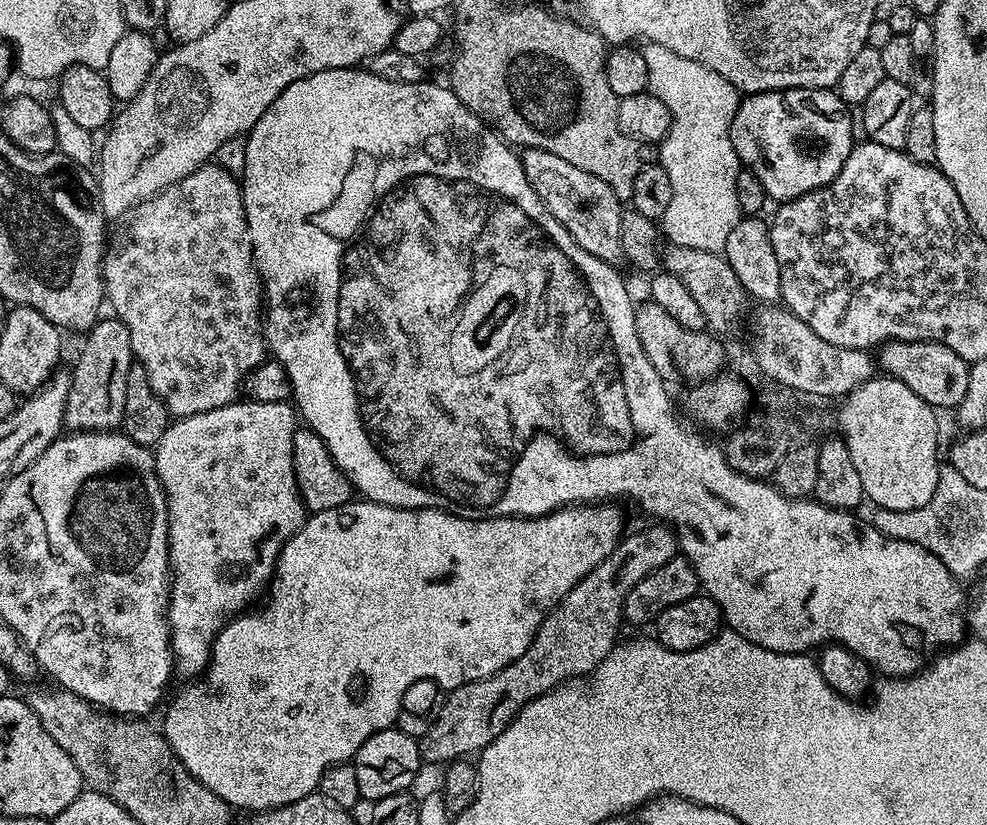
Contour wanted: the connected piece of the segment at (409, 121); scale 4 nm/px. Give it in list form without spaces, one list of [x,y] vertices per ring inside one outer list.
[[[357,66],[357,67],[354,67],[354,68],[328,68],[328,69],[327,69],[327,70],[325,70],[325,71],[324,71],[324,72],[319,72],[319,73],[318,73],[318,74],[310,74],[310,75],[309,75],[309,76],[307,76],[307,77],[306,77],[306,78],[302,78],[302,79],[301,79],[301,80],[296,80],[296,81],[294,81],[294,82],[293,82],[293,84],[291,84],[291,85],[290,85],[290,86],[286,86],[286,90],[282,90],[282,94],[278,94],[278,98],[274,98],[274,102],[273,102],[273,103],[272,103],[272,105],[271,105],[271,106],[270,106],[270,107],[268,107],[268,109],[267,109],[267,110],[266,110],[266,114],[262,114],[262,118],[258,118],[258,122],[257,122],[257,123],[256,123],[256,124],[255,124],[255,126],[254,126],[254,127],[252,127],[252,131],[251,131],[251,132],[249,132],[249,133],[247,133],[247,136],[246,136],[246,139],[247,139],[247,142],[248,142],[248,145],[247,145],[247,146],[246,146],[246,166],[245,166],[245,167],[244,167],[244,175],[243,175],[243,177],[242,177],[242,191],[243,191],[243,193],[244,193],[244,213],[245,213],[245,214],[246,214],[246,222],[247,222],[247,223],[248,223],[248,237],[249,237],[249,238],[250,238],[250,242],[251,242],[251,243],[252,243],[252,258],[253,258],[253,260],[255,260],[255,262],[256,262],[256,271],[257,271],[257,272],[259,272],[259,274],[260,274],[260,283],[261,283],[261,285],[262,285],[262,287],[263,287],[263,290],[264,290],[264,299],[263,299],[263,303],[264,303],[264,304],[265,304],[265,305],[266,305],[266,311],[265,311],[265,312],[264,312],[264,313],[263,313],[263,316],[262,316],[262,319],[263,319],[263,321],[264,321],[264,342],[265,342],[265,345],[266,345],[266,348],[267,348],[267,351],[268,351],[268,352],[269,352],[269,353],[271,353],[271,355],[272,355],[272,356],[273,356],[273,357],[274,357],[274,358],[275,358],[275,359],[276,359],[276,361],[278,361],[278,363],[279,363],[279,364],[281,364],[281,365],[282,365],[282,366],[283,366],[283,368],[284,368],[284,369],[285,369],[285,370],[286,370],[286,374],[287,374],[287,375],[288,375],[288,380],[289,380],[289,382],[291,382],[291,383],[292,383],[292,395],[291,395],[291,399],[292,399],[292,400],[293,400],[293,401],[294,401],[294,404],[295,404],[295,407],[296,407],[296,408],[297,408],[297,409],[298,409],[298,416],[299,416],[299,419],[300,419],[300,420],[301,420],[301,421],[303,421],[303,423],[304,423],[304,424],[305,424],[305,425],[307,425],[307,427],[309,427],[309,428],[311,428],[311,430],[312,430],[312,432],[313,432],[313,433],[314,433],[314,434],[318,434],[318,438],[322,438],[322,442],[323,442],[323,443],[324,443],[324,445],[325,445],[325,446],[326,446],[326,450],[327,450],[327,451],[328,451],[328,453],[330,453],[330,454],[331,454],[331,456],[332,456],[332,461],[333,461],[333,462],[334,462],[334,463],[336,463],[336,465],[337,465],[337,466],[339,466],[339,467],[340,467],[340,469],[342,469],[342,471],[344,471],[344,472],[345,472],[345,474],[347,474],[347,475],[348,475],[348,478],[349,478],[349,480],[351,480],[351,481],[352,481],[352,486],[353,486],[353,489],[355,489],[355,491],[356,491],[356,492],[357,492],[357,493],[359,493],[359,495],[360,495],[360,496],[361,496],[361,497],[363,497],[363,499],[365,499],[365,500],[373,500],[373,502],[375,502],[375,503],[376,503],[376,504],[385,504],[385,505],[386,505],[386,506],[394,506],[394,507],[395,507],[395,508],[435,508],[435,507],[437,507],[437,508],[442,508],[442,509],[444,509],[444,511],[445,511],[445,512],[453,512],[453,514],[455,514],[455,516],[461,516],[461,517],[462,517],[462,518],[470,518],[470,519],[471,519],[471,520],[487,520],[487,519],[488,519],[488,517],[490,517],[490,516],[526,516],[526,517],[530,517],[530,516],[546,516],[546,515],[548,515],[548,513],[549,513],[549,512],[555,512],[555,511],[556,511],[556,509],[558,509],[558,508],[562,508],[562,507],[565,507],[565,506],[571,506],[571,505],[574,505],[574,504],[583,504],[583,503],[585,503],[585,502],[604,502],[604,501],[607,501],[607,500],[608,500],[608,499],[609,499],[609,498],[616,498],[616,497],[612,497],[612,496],[629,496],[629,498],[630,498],[630,499],[632,499],[632,500],[633,500],[633,502],[634,502],[634,503],[636,503],[636,504],[640,504],[640,508],[641,508],[641,510],[642,510],[642,511],[644,511],[644,512],[645,512],[645,514],[646,514],[646,515],[648,515],[648,516],[656,516],[656,517],[652,517],[652,518],[659,518],[659,519],[660,519],[660,520],[661,520],[661,521],[664,521],[664,522],[670,522],[670,524],[671,524],[671,527],[672,527],[672,528],[673,528],[673,529],[674,529],[674,531],[675,531],[675,534],[676,534],[676,543],[677,543],[677,545],[678,545],[678,548],[679,548],[679,551],[680,551],[680,552],[681,552],[681,553],[682,553],[682,555],[683,555],[683,557],[684,557],[684,559],[686,559],[686,560],[689,560],[689,562],[690,562],[690,563],[692,563],[692,569],[693,569],[693,570],[695,570],[695,572],[696,572],[696,577],[698,577],[698,578],[699,578],[699,579],[700,579],[700,587],[701,587],[701,589],[703,589],[703,591],[704,591],[704,592],[705,592],[705,593],[706,593],[706,594],[707,594],[707,596],[709,596],[709,598],[710,598],[710,599],[711,599],[711,600],[712,600],[712,601],[713,601],[713,602],[714,602],[714,603],[715,603],[715,604],[717,604],[717,605],[718,605],[718,607],[720,607],[720,614],[721,614],[721,617],[722,617],[722,620],[723,620],[723,623],[724,623],[724,624],[725,624],[725,625],[727,625],[727,627],[728,627],[728,628],[729,628],[729,629],[731,629],[731,631],[733,631],[733,632],[736,632],[736,633],[737,633],[737,634],[738,634],[738,635],[740,635],[740,636],[741,636],[741,637],[742,637],[742,638],[746,638],[746,639],[747,639],[747,640],[749,640],[749,641],[750,641],[750,642],[754,642],[754,643],[755,643],[755,644],[757,644],[757,645],[758,645],[758,646],[762,646],[762,647],[763,647],[763,648],[765,648],[765,649],[766,649],[766,650],[774,650],[774,651],[775,651],[775,652],[799,652],[799,653],[801,653],[801,654],[808,654],[808,653],[811,653],[811,652],[812,652],[812,651],[813,651],[813,650],[816,650],[816,649],[819,649],[819,648],[820,648],[820,647],[821,647],[821,646],[823,646],[823,645],[825,645],[825,644],[831,644],[831,643],[833,643],[833,644],[841,644],[841,645],[842,645],[842,646],[846,646],[846,647],[847,647],[847,648],[849,648],[849,649],[850,649],[850,650],[854,650],[854,654],[858,654],[858,655],[859,655],[859,656],[861,656],[861,658],[862,658],[862,659],[863,659],[863,660],[865,660],[865,662],[866,662],[866,663],[868,663],[868,664],[871,664],[871,665],[872,665],[872,667],[873,667],[873,669],[875,669],[875,671],[876,671],[876,672],[877,672],[877,673],[880,673],[880,674],[883,674],[883,675],[884,675],[884,676],[885,676],[885,677],[890,677],[890,676],[899,676],[899,677],[901,677],[901,678],[907,678],[907,677],[909,677],[909,676],[911,676],[911,675],[912,675],[912,673],[913,673],[913,672],[918,672],[918,671],[920,671],[920,669],[921,669],[921,668],[923,668],[923,667],[925,667],[925,664],[926,664],[926,659],[925,659],[925,660],[924,660],[924,644],[925,644],[925,646],[926,646],[926,647],[928,647],[928,648],[932,648],[932,647],[934,647],[934,646],[935,646],[935,644],[944,644],[944,645],[940,645],[940,646],[955,646],[955,645],[957,645],[957,644],[959,644],[959,643],[961,643],[961,641],[963,641],[963,640],[964,640],[964,639],[965,639],[965,636],[966,636],[966,600],[965,600],[965,604],[964,604],[964,592],[963,592],[963,590],[962,590],[962,589],[960,589],[960,584],[961,584],[961,581],[960,581],[960,580],[959,580],[959,579],[957,579],[957,577],[955,577],[955,576],[952,576],[952,575],[951,575],[951,574],[950,574],[950,570],[946,570],[946,566],[945,566],[945,565],[944,565],[944,563],[943,563],[943,562],[942,562],[942,561],[941,561],[941,560],[939,560],[939,558],[937,558],[937,557],[936,557],[936,555],[935,555],[935,554],[933,554],[933,553],[932,553],[932,552],[931,552],[931,551],[930,551],[930,550],[926,550],[926,549],[925,549],[925,548],[923,548],[923,547],[922,547],[922,546],[918,546],[918,545],[917,545],[917,544],[915,544],[915,543],[914,543],[914,542],[902,542],[902,541],[901,541],[901,540],[895,540],[895,539],[894,539],[894,538],[890,538],[890,537],[889,537],[889,536],[887,536],[887,535],[886,535],[886,534],[882,534],[882,533],[881,533],[881,532],[880,532],[880,531],[878,531],[878,530],[877,530],[877,529],[876,529],[876,527],[875,527],[875,526],[873,526],[873,525],[872,525],[872,524],[871,524],[871,522],[869,522],[869,521],[868,521],[868,520],[867,520],[867,519],[864,519],[864,520],[859,520],[859,518],[858,518],[858,517],[856,517],[856,515],[857,515],[857,513],[856,513],[856,512],[855,512],[855,511],[844,511],[844,510],[842,510],[842,509],[840,509],[840,508],[829,508],[829,507],[828,507],[828,506],[827,506],[827,505],[825,505],[825,504],[822,504],[822,503],[820,503],[820,501],[818,501],[818,500],[817,500],[817,499],[815,499],[815,498],[805,498],[805,499],[803,499],[803,500],[792,500],[792,499],[790,499],[790,498],[789,498],[789,496],[784,496],[784,495],[782,495],[782,493],[781,493],[781,492],[779,492],[779,490],[777,490],[777,488],[776,488],[776,486],[775,486],[775,484],[773,484],[773,483],[771,483],[771,482],[769,482],[769,481],[768,481],[768,480],[755,480],[755,479],[754,479],[754,478],[750,478],[750,477],[749,477],[749,476],[742,476],[742,475],[740,475],[740,473],[739,473],[739,472],[735,472],[735,470],[733,470],[733,469],[732,469],[732,468],[731,468],[731,466],[729,466],[729,465],[728,465],[728,457],[727,457],[727,456],[725,456],[725,455],[724,455],[724,449],[723,449],[723,447],[720,447],[720,446],[717,446],[717,448],[715,448],[715,446],[714,446],[714,445],[712,445],[712,444],[708,444],[708,440],[707,440],[707,438],[706,438],[706,437],[704,437],[704,436],[703,436],[703,434],[704,434],[704,435],[705,435],[705,433],[704,433],[704,432],[703,432],[703,431],[701,431],[701,429],[700,429],[700,428],[699,428],[699,427],[697,427],[697,425],[696,425],[696,424],[695,424],[695,423],[693,423],[693,421],[692,421],[692,420],[691,420],[691,419],[688,419],[688,418],[685,418],[685,417],[684,417],[684,416],[683,416],[683,415],[681,415],[681,416],[682,416],[682,417],[680,417],[680,416],[676,416],[676,408],[675,408],[675,406],[674,406],[674,405],[672,405],[672,396],[671,396],[671,394],[670,394],[670,393],[668,393],[668,391],[670,391],[670,388],[669,388],[669,385],[668,385],[668,384],[667,384],[667,383],[666,383],[666,382],[665,382],[665,381],[664,381],[664,380],[663,380],[663,378],[662,378],[662,377],[660,377],[660,375],[659,375],[659,374],[658,374],[658,370],[654,370],[654,366],[650,366],[650,358],[646,358],[646,354],[645,354],[645,353],[644,353],[644,351],[643,351],[643,350],[642,350],[642,342],[638,342],[638,330],[634,330],[634,314],[635,314],[635,313],[636,313],[636,310],[635,310],[635,307],[634,307],[634,299],[633,299],[633,300],[632,300],[632,296],[631,296],[631,294],[630,294],[630,293],[628,293],[628,288],[627,288],[627,286],[626,286],[626,285],[624,285],[624,280],[623,280],[623,278],[622,278],[622,277],[620,277],[620,276],[619,276],[619,274],[618,274],[618,273],[616,273],[616,271],[617,271],[617,269],[616,269],[616,268],[615,268],[615,267],[613,267],[613,265],[611,265],[611,264],[607,264],[607,263],[606,263],[606,262],[605,262],[605,260],[599,260],[599,259],[598,259],[598,258],[594,258],[594,254],[590,254],[590,253],[589,253],[589,252],[587,252],[587,251],[586,251],[586,250],[582,250],[582,246],[578,246],[578,242],[574,242],[574,238],[570,238],[570,234],[569,234],[569,233],[568,233],[568,232],[567,232],[567,231],[566,231],[566,230],[565,230],[565,229],[564,229],[564,227],[563,227],[563,226],[562,226],[562,222],[558,222],[558,218],[554,218],[554,214],[550,214],[550,213],[549,213],[549,212],[548,212],[548,211],[547,211],[547,210],[546,210],[546,206],[545,206],[545,205],[544,205],[544,204],[543,204],[543,203],[542,203],[542,202],[541,202],[541,201],[540,201],[540,199],[539,199],[539,198],[538,198],[538,194],[537,194],[537,193],[536,193],[536,192],[535,192],[535,191],[534,191],[534,190],[533,190],[533,189],[532,189],[532,187],[531,187],[531,186],[530,186],[530,182],[529,182],[529,181],[528,181],[528,179],[527,179],[527,178],[526,178],[526,174],[525,174],[525,173],[524,173],[524,171],[523,171],[523,170],[522,170],[522,166],[521,166],[521,165],[520,165],[520,157],[519,157],[519,155],[517,155],[517,153],[516,153],[516,152],[515,152],[515,151],[513,151],[513,149],[512,149],[512,148],[511,148],[511,147],[509,147],[509,145],[508,145],[508,144],[507,144],[507,143],[505,143],[505,141],[503,141],[503,140],[501,140],[501,139],[500,139],[500,137],[499,137],[499,135],[497,135],[497,133],[496,133],[496,132],[495,132],[495,131],[493,131],[493,129],[492,129],[492,128],[491,128],[491,127],[489,127],[489,125],[487,125],[487,124],[485,124],[485,123],[484,123],[484,121],[483,121],[483,120],[481,120],[481,119],[480,119],[480,117],[478,117],[478,116],[475,116],[475,115],[474,115],[474,113],[472,113],[472,111],[470,111],[470,109],[468,109],[468,107],[467,107],[467,106],[466,106],[466,105],[464,105],[464,103],[463,103],[463,102],[462,102],[462,101],[461,101],[461,100],[460,100],[460,99],[458,99],[458,97],[457,97],[457,96],[455,96],[455,94],[453,94],[453,93],[452,93],[452,89],[451,89],[451,87],[448,87],[448,86],[445,86],[445,85],[444,85],[444,88],[443,88],[443,86],[442,86],[442,85],[440,85],[440,84],[428,84],[428,83],[429,83],[429,82],[421,82],[421,83],[418,83],[418,84],[407,84],[407,83],[406,83],[406,82],[390,82],[390,81],[389,81],[389,80],[387,80],[387,79],[386,79],[386,78],[378,78],[378,77],[377,77],[377,76],[375,76],[375,75],[374,75],[374,73],[372,73],[372,72],[370,72],[370,71],[367,71],[367,70],[365,70],[365,69],[364,69],[364,68],[363,68],[363,67],[360,67],[360,66]]]

